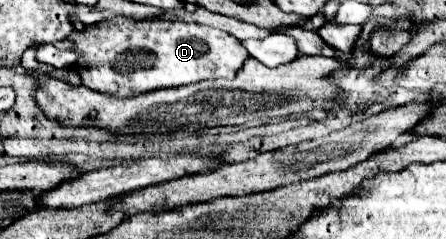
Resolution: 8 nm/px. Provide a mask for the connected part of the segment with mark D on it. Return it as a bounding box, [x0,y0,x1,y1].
[70,17,250,99]

